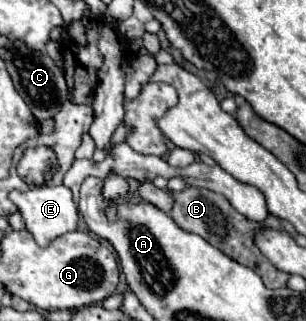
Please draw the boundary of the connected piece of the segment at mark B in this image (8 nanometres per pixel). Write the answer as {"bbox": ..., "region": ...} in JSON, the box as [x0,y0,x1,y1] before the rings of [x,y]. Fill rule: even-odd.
{"bbox":[171,187,289,289],"region":[[[189,187],[185,191],[171,193],[171,195],[175,199],[171,219],[183,231],[189,231],[189,233],[203,237],[207,243],[211,243],[213,247],[223,251],[227,257],[253,269],[257,275],[261,275],[265,285],[269,285],[271,289],[279,289],[279,287],[287,285],[289,275],[273,269],[273,265],[269,265],[269,259],[261,257],[261,253],[257,253],[257,247],[253,245],[253,241],[249,241],[249,229],[257,229],[257,223],[251,223],[247,217],[237,213],[225,197],[221,197],[219,193],[213,193],[209,189],[201,189],[201,187]]]}

